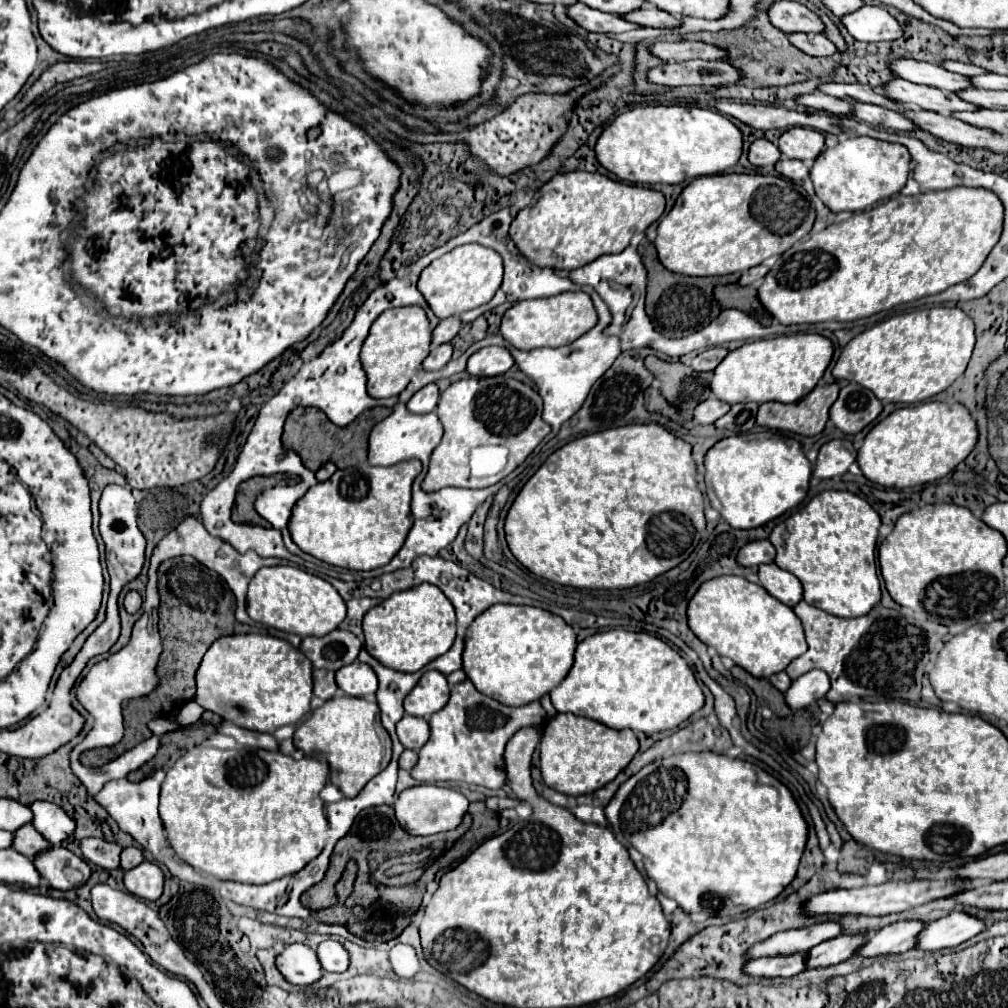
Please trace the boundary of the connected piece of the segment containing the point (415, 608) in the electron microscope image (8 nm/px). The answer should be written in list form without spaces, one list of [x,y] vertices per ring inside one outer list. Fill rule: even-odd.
[[[433,584],[395,592],[373,606],[363,618],[365,650],[387,668],[417,672],[437,656],[445,654],[455,640],[455,610],[447,596]]]

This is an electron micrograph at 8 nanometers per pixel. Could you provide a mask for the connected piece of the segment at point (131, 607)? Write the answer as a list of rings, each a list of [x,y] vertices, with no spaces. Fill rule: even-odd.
[[[129,590],[127,596],[125,596],[125,610],[129,614],[135,614],[139,608],[141,608],[141,596],[139,596],[139,592]]]

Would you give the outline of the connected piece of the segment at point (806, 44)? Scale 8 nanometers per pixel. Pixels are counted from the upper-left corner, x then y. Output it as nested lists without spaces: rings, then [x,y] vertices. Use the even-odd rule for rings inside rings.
[[[793,32],[793,34],[787,34],[787,38],[793,46],[803,50],[805,54],[811,54],[811,56],[833,56],[835,54],[835,46],[823,34]]]

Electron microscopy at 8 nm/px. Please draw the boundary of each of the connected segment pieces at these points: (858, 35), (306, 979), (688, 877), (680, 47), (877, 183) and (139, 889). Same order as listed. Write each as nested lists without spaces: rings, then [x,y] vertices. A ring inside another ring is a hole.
[[[861,6],[851,14],[841,16],[841,24],[847,32],[861,42],[897,40],[903,36],[899,22],[881,6]]]
[[[303,944],[287,946],[275,958],[275,964],[285,980],[295,986],[309,986],[321,978],[321,966],[315,958],[315,950]]]
[[[687,752],[687,754],[675,754],[675,756],[669,756],[669,758],[663,758],[653,764],[643,766],[635,776],[631,776],[625,784],[619,786],[617,796],[613,796],[605,808],[605,816],[607,816],[613,832],[621,832],[621,836],[625,840],[629,840],[629,844],[643,854],[643,866],[645,866],[647,876],[651,880],[655,880],[657,888],[667,898],[675,900],[683,912],[687,912],[687,914],[705,912],[707,916],[739,916],[747,910],[755,910],[755,908],[767,904],[769,900],[779,896],[791,884],[791,880],[795,878],[797,866],[799,866],[799,858],[805,848],[807,822],[803,820],[801,810],[799,810],[793,794],[787,790],[787,786],[783,786],[777,778],[773,778],[769,772],[765,772],[757,764],[749,764],[749,762],[737,760],[737,758],[727,758],[727,756],[721,756],[715,752],[699,752],[697,758],[699,758],[699,762],[693,762],[693,752]]]
[[[681,40],[681,42],[653,42],[647,46],[649,52],[665,62],[681,62],[681,60],[721,60],[725,58],[723,50],[719,50],[717,46],[705,44],[705,42],[689,42],[689,40]]]
[[[869,136],[851,138],[839,142],[833,148],[825,148],[811,168],[811,180],[815,194],[831,212],[861,212],[875,202],[887,200],[891,194],[899,192],[909,176],[911,156],[905,146],[875,140]]]
[[[141,862],[125,872],[125,888],[143,900],[157,900],[163,894],[163,872],[155,862]]]

